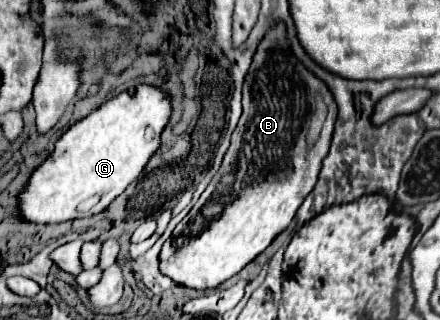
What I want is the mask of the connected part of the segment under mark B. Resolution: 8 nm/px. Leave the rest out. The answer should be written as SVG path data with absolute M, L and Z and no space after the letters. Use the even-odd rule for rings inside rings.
M284 26L270 28L258 46L246 74L242 106L244 112L232 134L222 168L206 186L196 206L176 224L158 256L160 272L184 288L218 288L264 252L290 226L296 210L314 188L322 158L326 158L330 148L338 108L326 84L294 58ZM316 94L322 96L328 116L318 142L308 150L306 132L316 112ZM224 174L230 174L230 188L224 184Z

